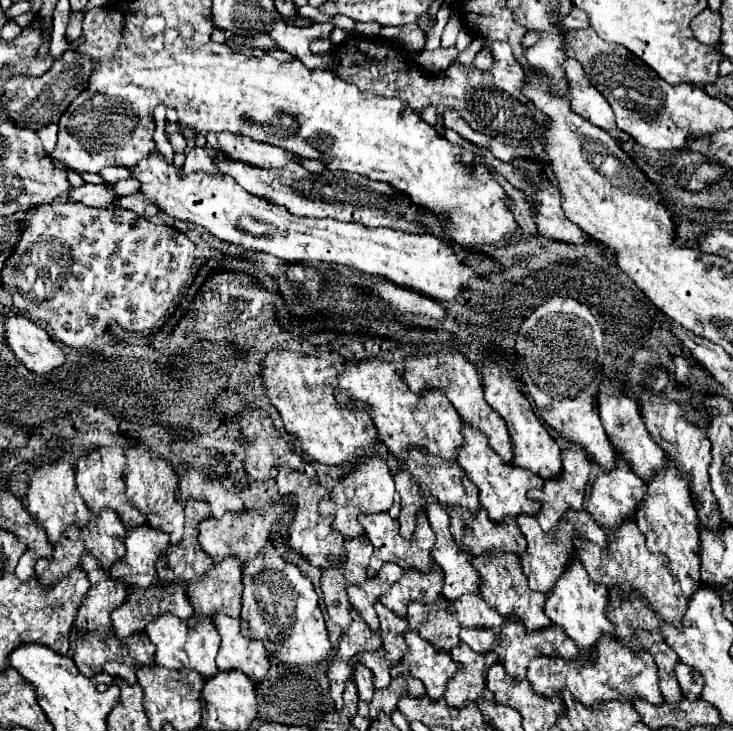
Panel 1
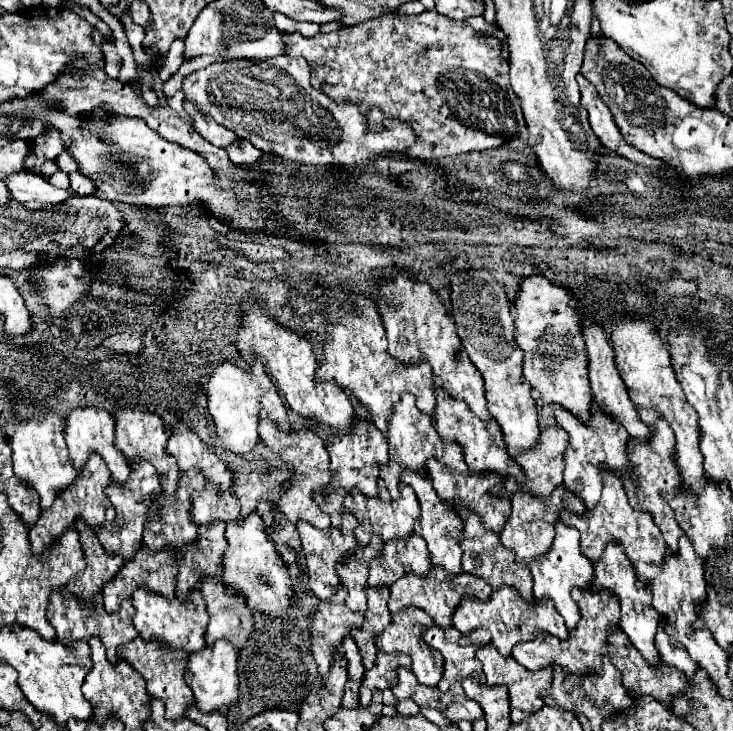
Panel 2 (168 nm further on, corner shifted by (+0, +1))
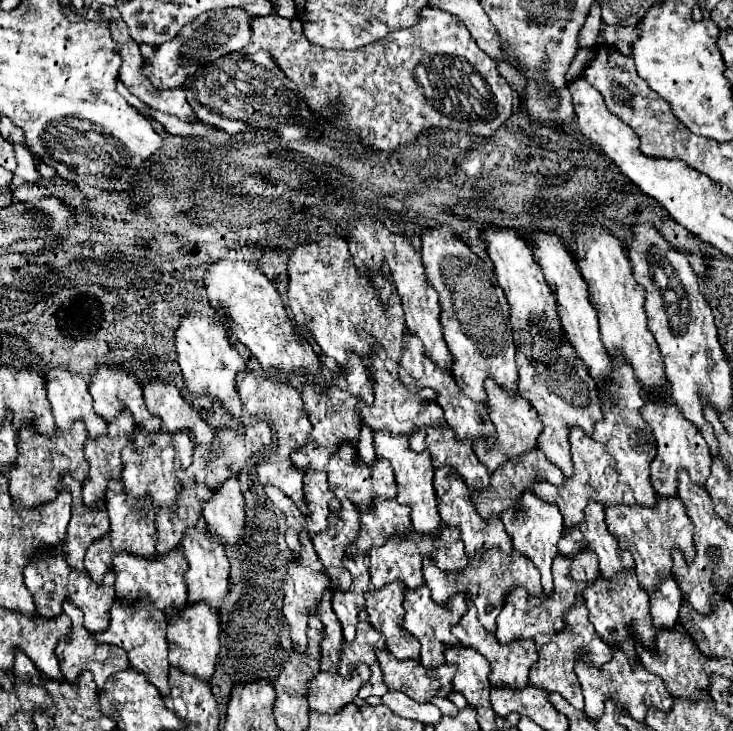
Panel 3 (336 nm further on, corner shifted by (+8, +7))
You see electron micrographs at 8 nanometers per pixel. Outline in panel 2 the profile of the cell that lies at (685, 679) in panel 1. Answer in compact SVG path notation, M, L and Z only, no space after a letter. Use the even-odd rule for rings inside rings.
M660 623L658 625L658 631L656 631L656 649L658 649L658 653L660 653L660 657L662 657L662 661L664 663L668 663L670 667L676 667L676 669L680 669L680 671L684 671L684 675L686 677L690 677L694 671L696 671L696 663L692 663L692 659L690 659L690 655L688 655L688 651L684 649L684 647L680 647L680 643L678 641L674 641L674 639L670 639L666 633L664 633L664 623Z

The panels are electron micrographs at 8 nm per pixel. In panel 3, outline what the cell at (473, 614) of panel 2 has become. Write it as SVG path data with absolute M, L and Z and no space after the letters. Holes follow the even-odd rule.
M490 549L488 553L484 551L484 553L480 553L476 559L472 559L468 563L464 573L462 571L458 571L458 573L440 571L440 569L434 567L434 563L430 559L424 559L424 579L426 579L428 589L432 591L432 599L438 605L448 603L456 593L462 593L464 597L468 597L472 601L472 605L476 605L476 609L478 609L480 623L490 633L496 633L496 617L500 615L500 609L504 609L504 597L512 589L522 587L528 593L532 593L534 597L540 597L540 599L546 597L544 589L540 585L538 569L516 551L512 555L504 555L504 553L496 551L496 549Z

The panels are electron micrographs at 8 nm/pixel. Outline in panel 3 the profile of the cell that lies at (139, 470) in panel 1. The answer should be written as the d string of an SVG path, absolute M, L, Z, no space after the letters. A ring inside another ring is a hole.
M102 365L100 369L96 369L96 373L92 375L92 383L88 387L90 395L94 397L94 409L96 413L106 421L110 423L112 419L116 419L124 409L128 409L136 421L136 427L144 429L148 435L156 437L156 433L162 433L162 421L160 417L152 415L146 407L146 401L144 401L144 395L142 395L142 387L126 373L126 371L116 371L114 367L106 367Z

